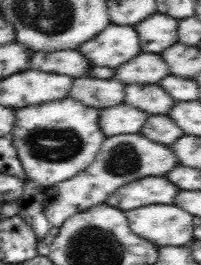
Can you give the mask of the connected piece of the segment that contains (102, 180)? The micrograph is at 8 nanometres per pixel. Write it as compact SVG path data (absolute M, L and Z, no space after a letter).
M140 133L106 137L93 164L70 180L64 180L45 190L44 214L51 227L60 226L73 214L106 202L120 186L142 176L164 176L178 166L174 151Z

